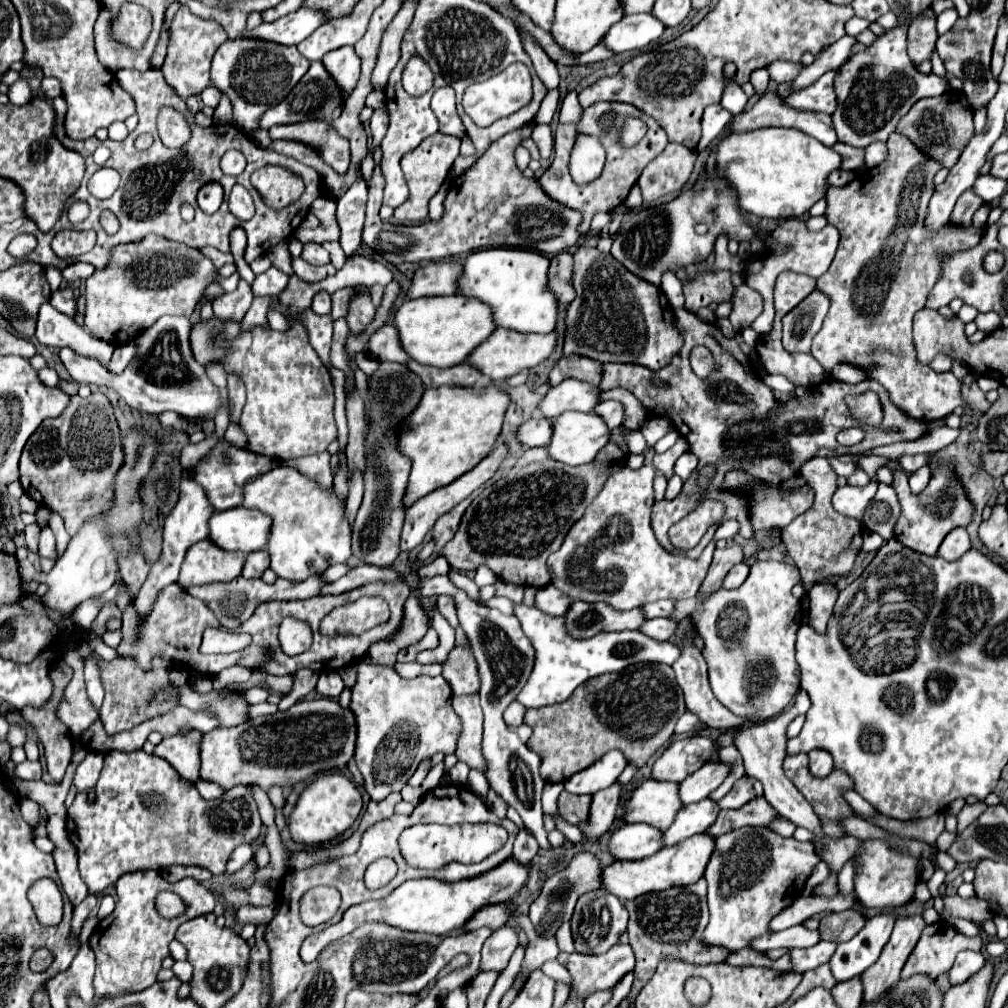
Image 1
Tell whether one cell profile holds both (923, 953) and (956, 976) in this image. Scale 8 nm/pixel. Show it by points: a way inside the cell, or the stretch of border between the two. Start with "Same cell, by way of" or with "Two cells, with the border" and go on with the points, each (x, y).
Two cells, with the border (948, 973), (951, 970), (951, 967), (953, 967), (957, 955), (961, 951), (982, 950)

